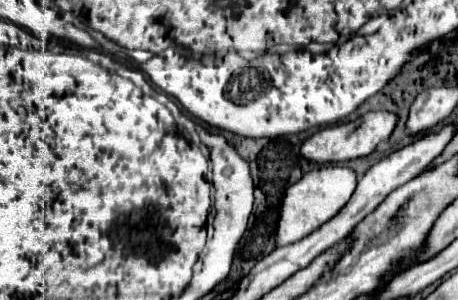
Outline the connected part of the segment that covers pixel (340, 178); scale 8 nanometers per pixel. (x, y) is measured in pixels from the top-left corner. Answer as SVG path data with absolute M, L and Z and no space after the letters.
M322 166L304 174L302 180L298 180L294 186L286 190L278 220L276 244L286 246L298 242L312 230L320 228L324 222L328 222L330 218L334 218L342 210L342 206L350 200L354 188L356 188L356 174L344 166Z

